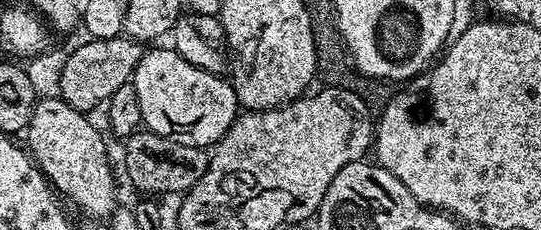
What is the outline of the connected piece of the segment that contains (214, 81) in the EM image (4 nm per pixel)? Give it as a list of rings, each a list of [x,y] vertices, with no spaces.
[[[172,48],[142,53],[131,81],[139,92],[144,129],[188,146],[216,147],[239,113],[235,92],[224,77],[195,68]]]

